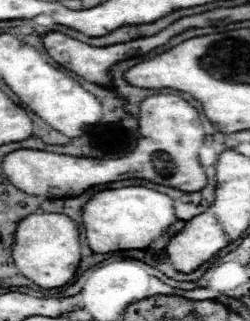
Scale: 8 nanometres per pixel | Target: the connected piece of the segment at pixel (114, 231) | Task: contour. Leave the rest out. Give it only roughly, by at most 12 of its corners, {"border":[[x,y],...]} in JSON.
{"border":[[146,186],[96,192],[82,208],[94,252],[148,248],[172,222]]}

